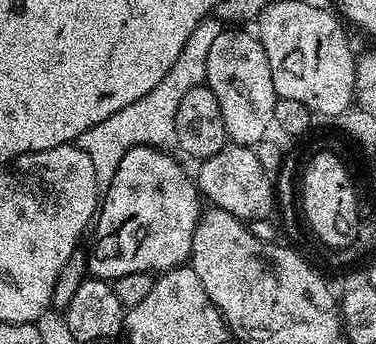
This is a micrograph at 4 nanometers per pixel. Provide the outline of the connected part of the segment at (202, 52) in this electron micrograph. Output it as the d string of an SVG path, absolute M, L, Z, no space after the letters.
M209 16L203 19L192 32L192 37L184 44L180 57L176 58L172 70L165 74L161 84L150 90L148 94L144 94L144 97L138 98L136 102L112 114L111 118L106 118L104 122L97 123L96 126L78 136L76 141L78 148L88 154L88 158L92 159L96 169L99 195L106 194L119 169L120 161L128 150L138 145L170 150L177 145L175 122L180 100L188 94L190 89L205 83L209 49L225 27L225 23L218 17Z

